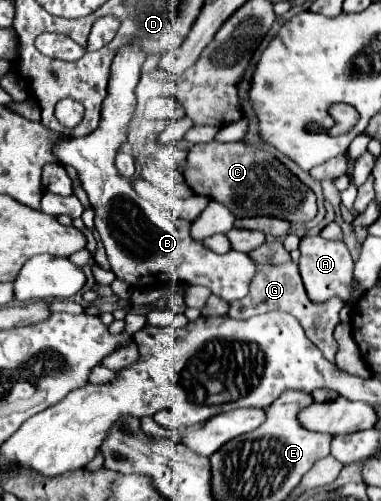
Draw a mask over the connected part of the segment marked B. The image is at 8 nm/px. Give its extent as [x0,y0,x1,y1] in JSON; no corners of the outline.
[52,45,256,303]

